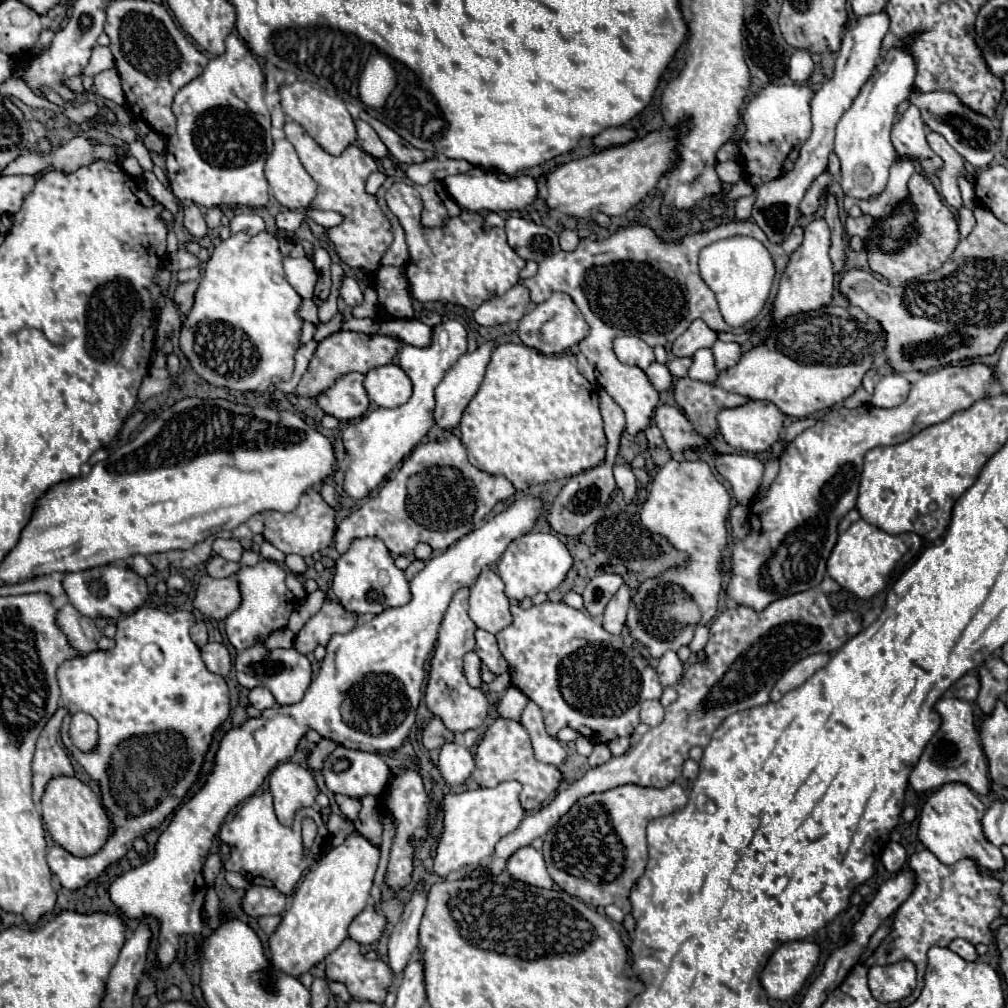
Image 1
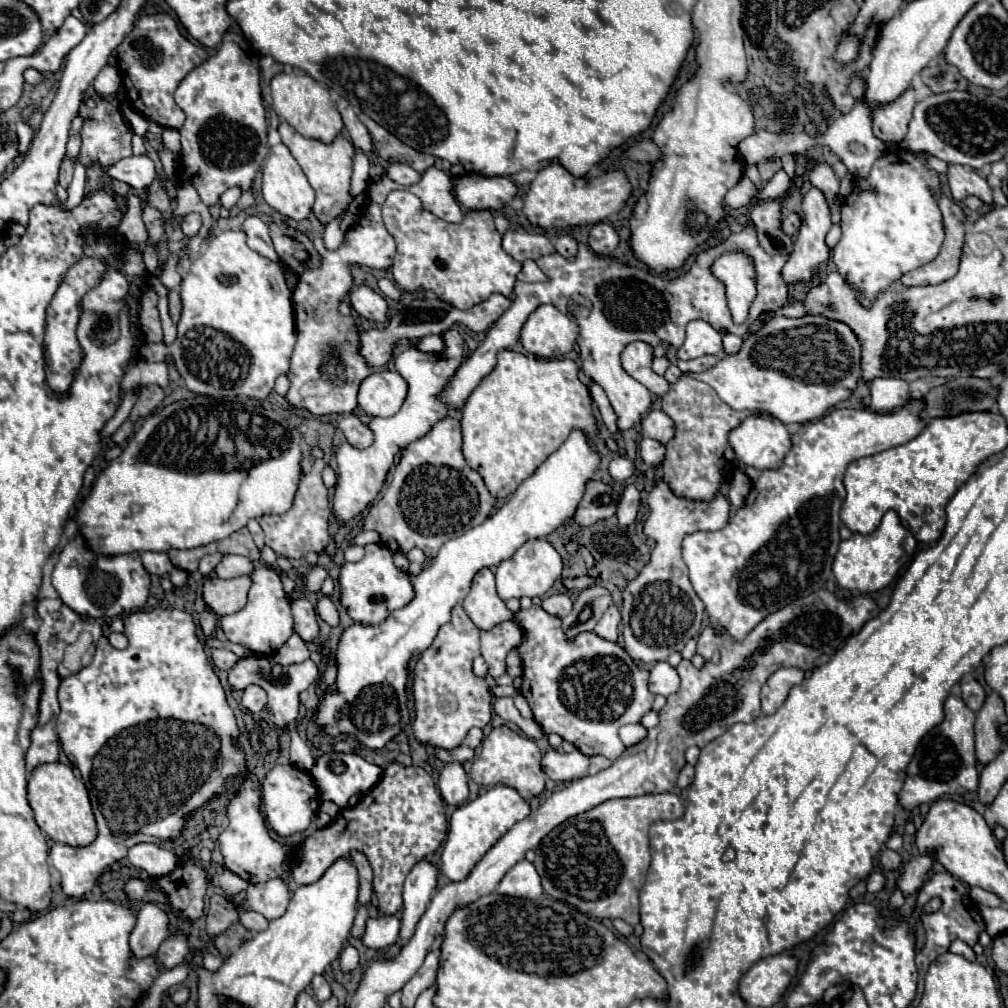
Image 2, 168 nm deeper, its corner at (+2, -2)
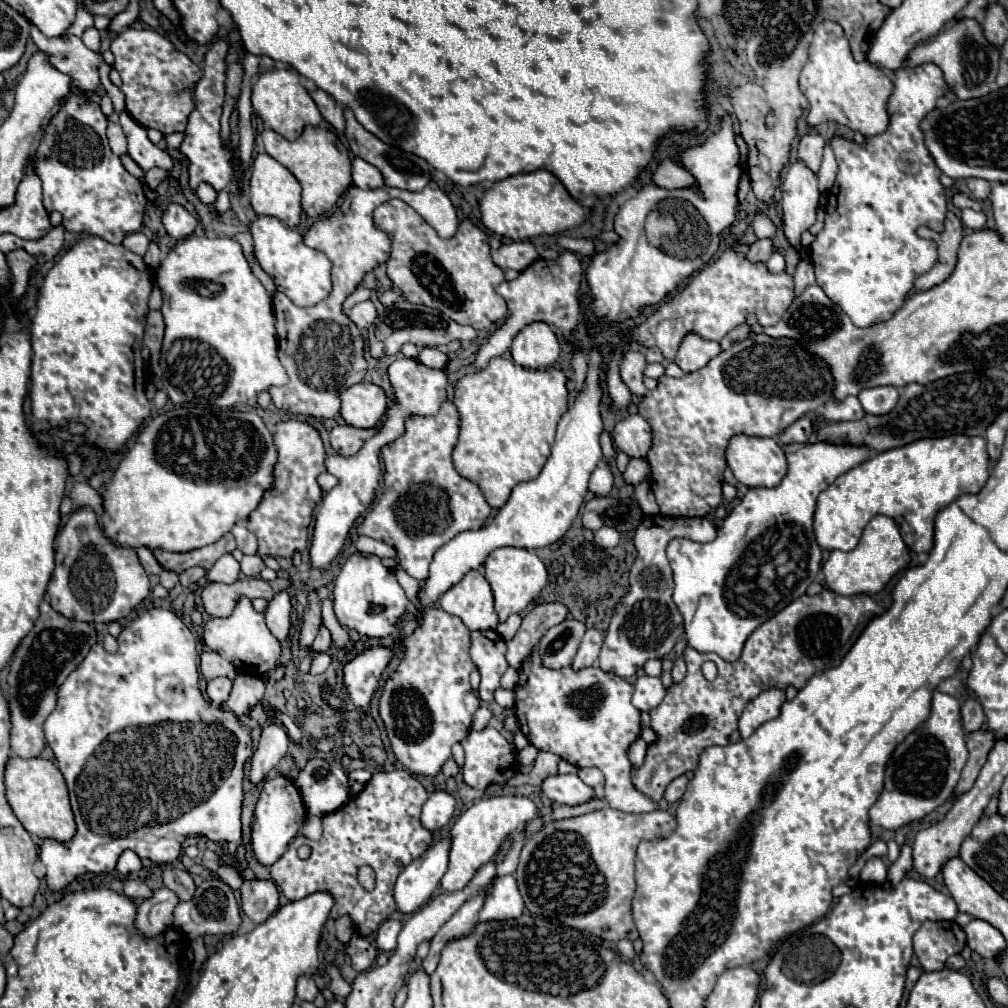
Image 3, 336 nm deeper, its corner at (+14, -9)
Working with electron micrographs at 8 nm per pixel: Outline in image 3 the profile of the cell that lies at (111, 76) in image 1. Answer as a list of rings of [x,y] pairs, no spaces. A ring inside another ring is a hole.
[[[31,26],[31,38],[37,44],[37,50],[45,52],[49,62],[63,74],[71,78],[73,88],[83,94],[95,92],[99,88],[99,64],[103,62],[101,52],[89,50],[77,36],[59,36],[49,38],[41,34],[37,26]],[[63,48],[73,48],[63,54]]]

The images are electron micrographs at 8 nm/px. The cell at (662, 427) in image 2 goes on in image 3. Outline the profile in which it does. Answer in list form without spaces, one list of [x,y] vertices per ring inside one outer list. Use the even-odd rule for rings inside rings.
[[[629,414],[621,422],[617,422],[613,430],[613,440],[619,450],[623,450],[631,458],[647,456],[651,448],[651,426],[649,422],[639,414]]]

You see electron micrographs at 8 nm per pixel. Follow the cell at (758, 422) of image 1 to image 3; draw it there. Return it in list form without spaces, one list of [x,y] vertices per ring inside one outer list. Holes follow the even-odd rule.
[[[737,434],[727,446],[727,466],[745,486],[777,486],[785,472],[787,460],[783,448],[773,438]]]

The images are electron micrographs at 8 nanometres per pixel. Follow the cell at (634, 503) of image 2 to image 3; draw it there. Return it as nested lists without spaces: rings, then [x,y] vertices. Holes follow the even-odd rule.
[[[605,526],[605,528],[595,532],[595,542],[599,546],[603,546],[603,548],[613,548],[619,542],[619,532],[615,528],[611,528],[611,526]]]

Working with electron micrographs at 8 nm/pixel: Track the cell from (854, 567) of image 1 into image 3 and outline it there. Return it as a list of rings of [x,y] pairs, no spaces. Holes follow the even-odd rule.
[[[875,516],[863,530],[859,544],[851,552],[833,550],[829,560],[823,564],[823,576],[829,590],[841,596],[855,594],[877,594],[885,584],[909,564],[909,548],[905,546],[897,524],[887,516]]]

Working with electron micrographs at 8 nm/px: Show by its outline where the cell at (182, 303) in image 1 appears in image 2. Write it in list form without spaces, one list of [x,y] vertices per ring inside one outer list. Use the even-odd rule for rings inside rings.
[[[173,289],[169,293],[169,315],[171,315],[173,325],[177,325],[179,315],[181,315],[181,299],[179,299],[179,291],[177,289]]]

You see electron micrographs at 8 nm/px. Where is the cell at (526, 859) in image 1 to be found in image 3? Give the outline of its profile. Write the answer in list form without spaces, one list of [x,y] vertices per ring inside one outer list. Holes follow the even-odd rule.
[[[499,876],[493,880],[493,886],[485,896],[479,920],[509,920],[521,916],[523,910],[525,904],[517,888],[517,880],[513,876]]]

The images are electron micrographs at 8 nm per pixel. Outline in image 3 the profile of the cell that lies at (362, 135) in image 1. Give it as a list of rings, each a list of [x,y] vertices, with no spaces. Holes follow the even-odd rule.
[[[317,90],[311,96],[313,96],[319,112],[323,114],[323,118],[333,126],[333,130],[337,134],[343,134],[345,132],[345,120],[343,120],[343,110],[337,106],[337,102],[329,94],[325,94],[323,90]]]

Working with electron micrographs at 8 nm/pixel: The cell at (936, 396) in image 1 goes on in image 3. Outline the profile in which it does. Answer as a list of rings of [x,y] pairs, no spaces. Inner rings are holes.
[[[785,444],[783,446],[789,470],[787,476],[775,488],[749,488],[741,502],[723,520],[717,538],[707,544],[699,544],[687,538],[675,538],[667,546],[667,558],[673,568],[673,602],[685,618],[687,644],[699,652],[715,652],[727,662],[735,662],[741,656],[747,636],[759,628],[765,620],[773,618],[793,600],[801,598],[811,582],[817,580],[821,570],[821,546],[813,532],[813,512],[817,496],[833,484],[833,480],[857,464],[865,462],[873,452],[867,444]]]

